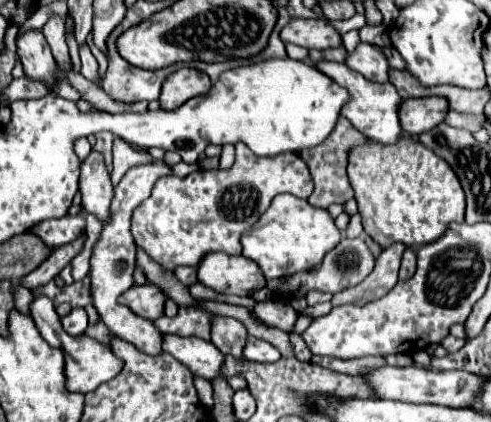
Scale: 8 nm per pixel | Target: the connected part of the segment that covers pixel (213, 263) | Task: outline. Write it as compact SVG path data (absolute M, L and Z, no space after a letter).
M207 253L197 265L197 281L227 295L249 295L265 285L265 277L261 277L253 261L225 253Z

